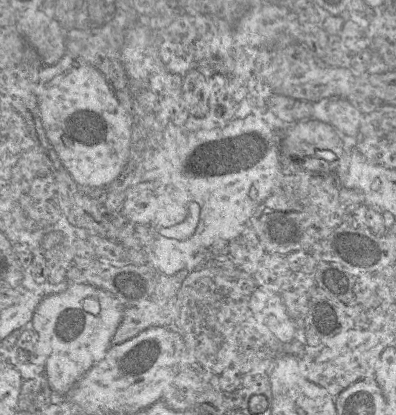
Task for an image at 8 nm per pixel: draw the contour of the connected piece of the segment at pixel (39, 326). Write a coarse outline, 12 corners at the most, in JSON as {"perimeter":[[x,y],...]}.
{"perimeter":[[87,282],[32,317],[44,375],[64,397],[105,357],[124,308]]}

